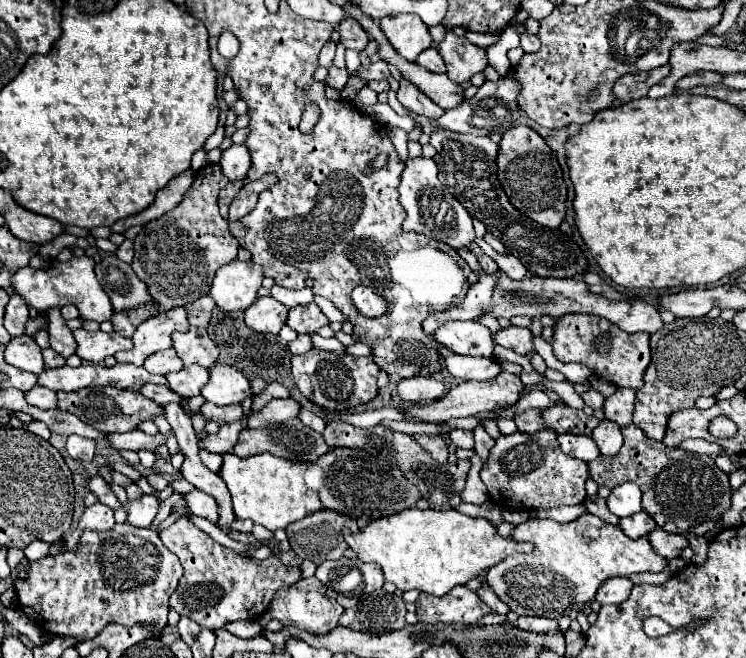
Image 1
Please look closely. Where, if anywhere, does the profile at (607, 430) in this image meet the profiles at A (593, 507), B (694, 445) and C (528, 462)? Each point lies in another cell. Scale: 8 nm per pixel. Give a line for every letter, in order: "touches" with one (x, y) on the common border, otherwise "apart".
A: apart
B: apart
C: apart

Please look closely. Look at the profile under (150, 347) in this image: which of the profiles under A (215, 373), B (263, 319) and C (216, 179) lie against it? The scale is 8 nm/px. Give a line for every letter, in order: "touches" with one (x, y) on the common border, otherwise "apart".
A: apart
B: apart
C: touches (171, 308)

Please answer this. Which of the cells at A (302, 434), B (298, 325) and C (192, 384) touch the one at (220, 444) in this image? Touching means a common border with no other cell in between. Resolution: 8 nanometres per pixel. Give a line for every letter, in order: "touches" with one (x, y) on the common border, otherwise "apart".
A: touches (237, 438)
B: apart
C: apart

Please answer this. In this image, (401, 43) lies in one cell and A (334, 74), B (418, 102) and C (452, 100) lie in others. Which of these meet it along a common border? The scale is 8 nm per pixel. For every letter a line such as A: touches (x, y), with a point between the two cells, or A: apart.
A: apart
B: apart
C: touches (392, 45)

